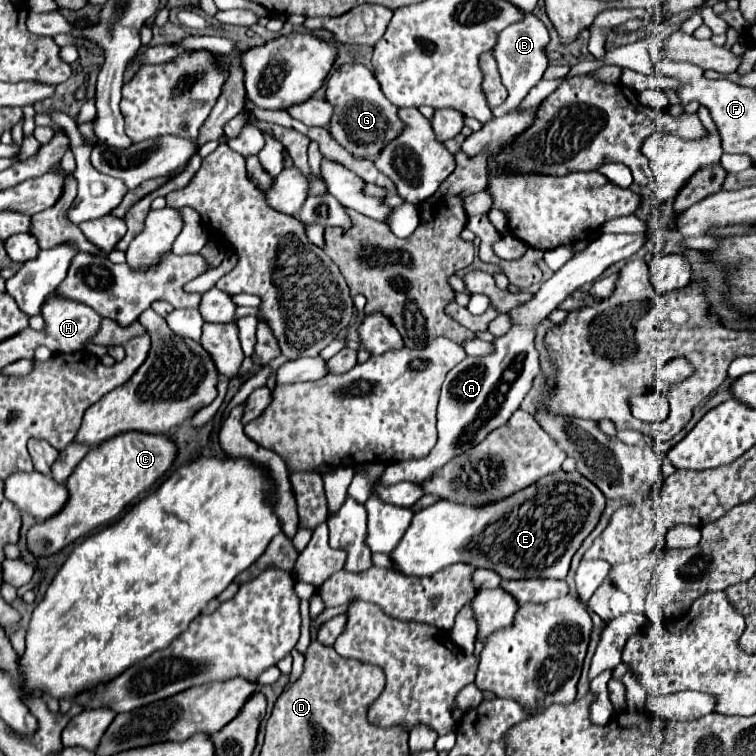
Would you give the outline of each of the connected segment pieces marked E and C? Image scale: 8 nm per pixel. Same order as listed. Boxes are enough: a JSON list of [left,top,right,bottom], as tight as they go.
[[391,471,605,579],[27,431,177,557]]

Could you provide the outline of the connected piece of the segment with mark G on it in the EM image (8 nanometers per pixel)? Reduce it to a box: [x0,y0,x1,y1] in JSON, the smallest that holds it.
[325,63,403,159]

